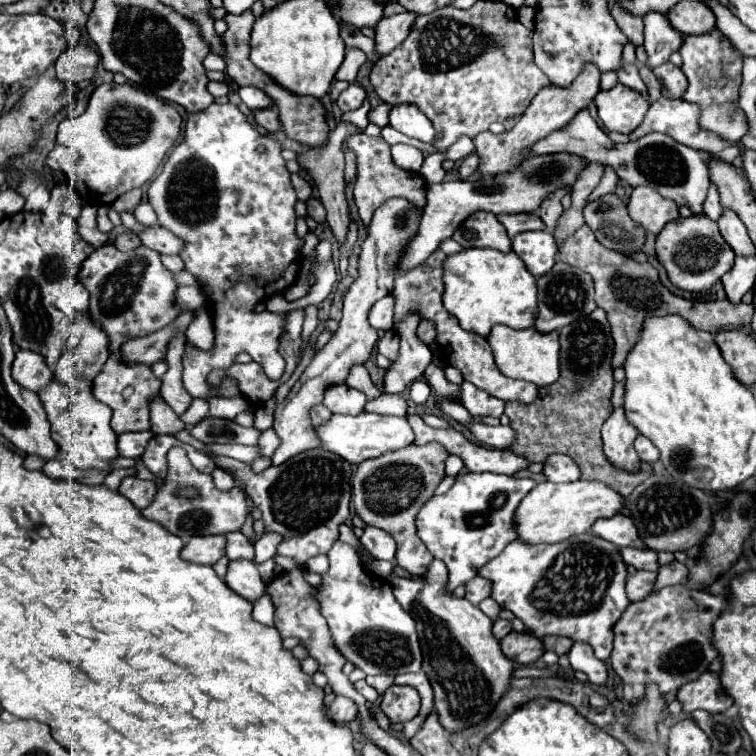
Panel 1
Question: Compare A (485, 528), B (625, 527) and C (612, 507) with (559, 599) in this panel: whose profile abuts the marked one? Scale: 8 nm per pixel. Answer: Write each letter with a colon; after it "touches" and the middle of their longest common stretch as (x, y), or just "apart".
A: touches (495, 557)
B: touches (604, 539)
C: touches (551, 543)

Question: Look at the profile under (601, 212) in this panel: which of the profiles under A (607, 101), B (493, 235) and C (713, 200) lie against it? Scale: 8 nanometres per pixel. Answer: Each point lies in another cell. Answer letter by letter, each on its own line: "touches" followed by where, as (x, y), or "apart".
A: apart
B: apart
C: apart

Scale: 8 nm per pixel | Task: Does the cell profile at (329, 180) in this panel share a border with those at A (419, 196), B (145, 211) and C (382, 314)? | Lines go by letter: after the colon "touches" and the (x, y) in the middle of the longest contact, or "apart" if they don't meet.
A: touches (346, 137)
B: apart
C: apart

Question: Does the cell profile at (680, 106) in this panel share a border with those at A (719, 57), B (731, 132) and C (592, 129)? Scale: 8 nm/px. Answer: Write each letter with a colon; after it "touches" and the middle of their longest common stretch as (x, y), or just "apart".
A: touches (691, 102)
B: touches (711, 132)
C: touches (667, 136)

